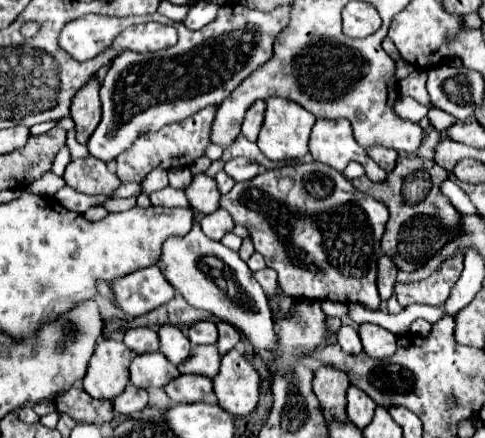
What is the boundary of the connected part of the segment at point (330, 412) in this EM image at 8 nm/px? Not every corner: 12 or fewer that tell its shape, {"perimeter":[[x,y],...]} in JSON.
{"perimeter":[[336,366],[314,372],[312,388],[326,420],[346,420],[350,378]]}

